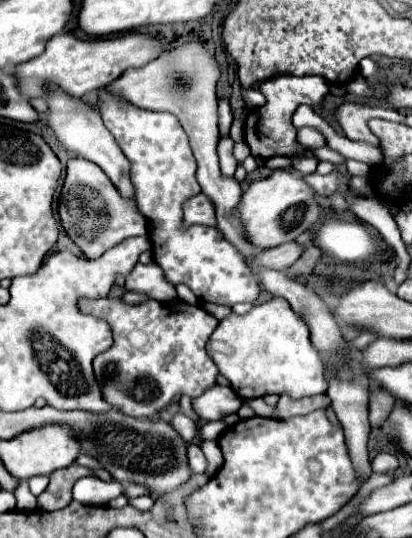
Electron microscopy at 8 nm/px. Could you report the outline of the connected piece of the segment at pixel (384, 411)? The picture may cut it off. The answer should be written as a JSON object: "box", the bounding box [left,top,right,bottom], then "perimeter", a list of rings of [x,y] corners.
{"box":[369,385,395,427],"perimeter":[[[377,385],[369,397],[369,421],[371,427],[381,427],[389,415],[389,411],[393,409],[395,399],[393,395],[389,395],[381,385]]]}

